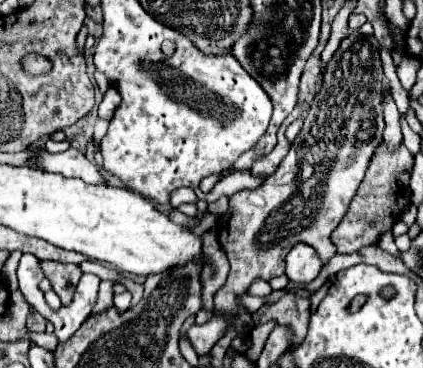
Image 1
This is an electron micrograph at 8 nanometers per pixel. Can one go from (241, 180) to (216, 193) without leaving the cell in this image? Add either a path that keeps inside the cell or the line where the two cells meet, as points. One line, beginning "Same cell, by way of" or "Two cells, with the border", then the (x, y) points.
Same cell, by way of (228, 186)

